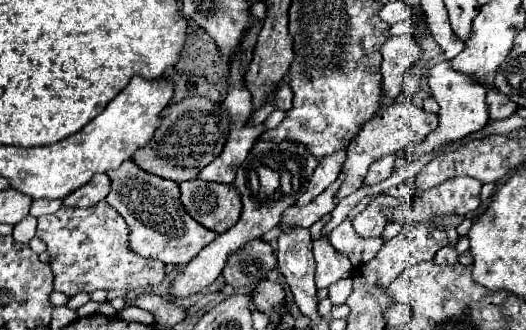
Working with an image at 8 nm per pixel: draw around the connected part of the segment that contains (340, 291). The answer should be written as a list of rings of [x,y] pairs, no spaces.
[[[350,278],[340,280],[340,282],[336,282],[336,284],[332,284],[328,288],[328,292],[330,292],[328,298],[332,300],[332,304],[344,304],[346,302],[346,296],[350,294],[350,290],[352,290],[352,280]]]

